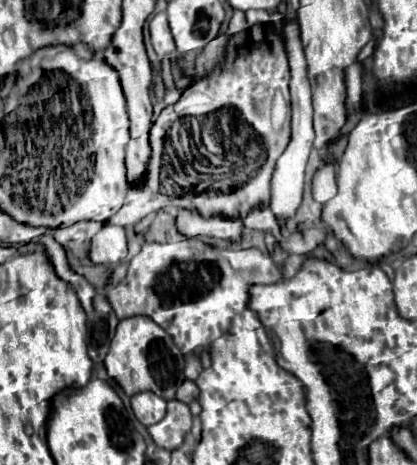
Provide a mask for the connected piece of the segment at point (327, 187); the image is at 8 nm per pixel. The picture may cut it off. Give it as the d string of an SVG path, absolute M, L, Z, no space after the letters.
M329 160L313 176L313 198L325 204L335 194L337 194L337 162Z

